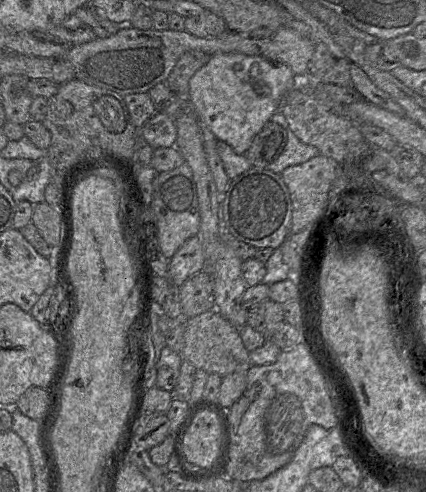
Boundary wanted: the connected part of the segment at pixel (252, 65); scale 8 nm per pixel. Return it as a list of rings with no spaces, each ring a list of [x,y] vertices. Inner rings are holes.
[[[216,53],[211,55],[209,61],[189,79],[189,102],[194,115],[212,131],[218,140],[230,145],[235,153],[243,155],[253,137],[281,107],[287,93],[298,85],[299,78],[285,64],[257,55]]]

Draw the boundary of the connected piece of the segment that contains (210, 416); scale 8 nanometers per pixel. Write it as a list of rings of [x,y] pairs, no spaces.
[[[204,409],[197,413],[182,440],[188,462],[211,471],[218,463],[223,449],[223,428],[215,412]]]

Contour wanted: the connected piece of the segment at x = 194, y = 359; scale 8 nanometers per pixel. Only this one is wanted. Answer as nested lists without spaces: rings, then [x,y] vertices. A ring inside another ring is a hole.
[[[216,309],[205,311],[187,320],[184,347],[179,354],[196,369],[204,370],[208,374],[216,373],[222,377],[235,372],[247,372],[253,365],[249,353],[242,342],[239,328]]]

